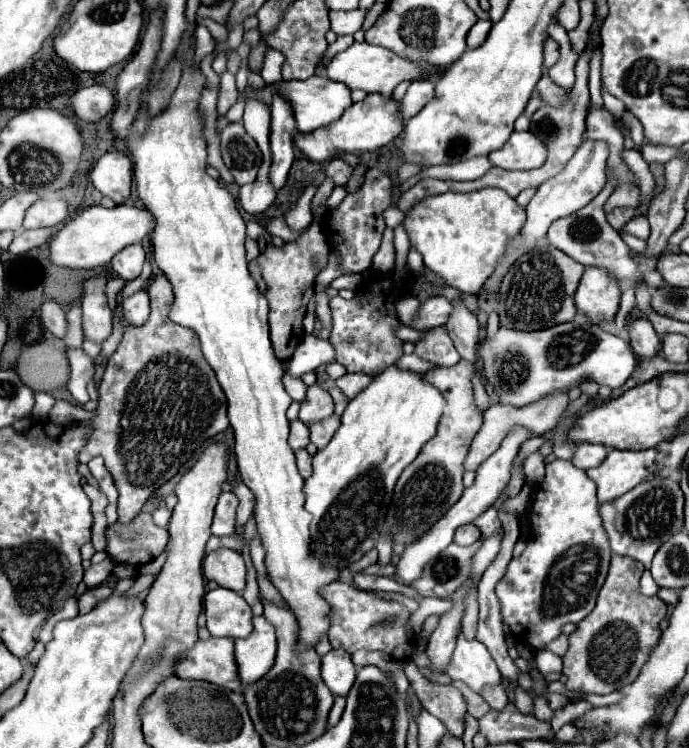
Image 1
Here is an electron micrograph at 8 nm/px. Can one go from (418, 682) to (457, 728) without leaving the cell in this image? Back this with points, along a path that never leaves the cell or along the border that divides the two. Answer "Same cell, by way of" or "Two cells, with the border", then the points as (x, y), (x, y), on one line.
Same cell, by way of (443, 698)

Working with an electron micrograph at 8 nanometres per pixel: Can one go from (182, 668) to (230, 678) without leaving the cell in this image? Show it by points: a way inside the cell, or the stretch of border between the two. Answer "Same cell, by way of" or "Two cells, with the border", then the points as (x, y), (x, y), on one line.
Same cell, by way of (200, 667)

